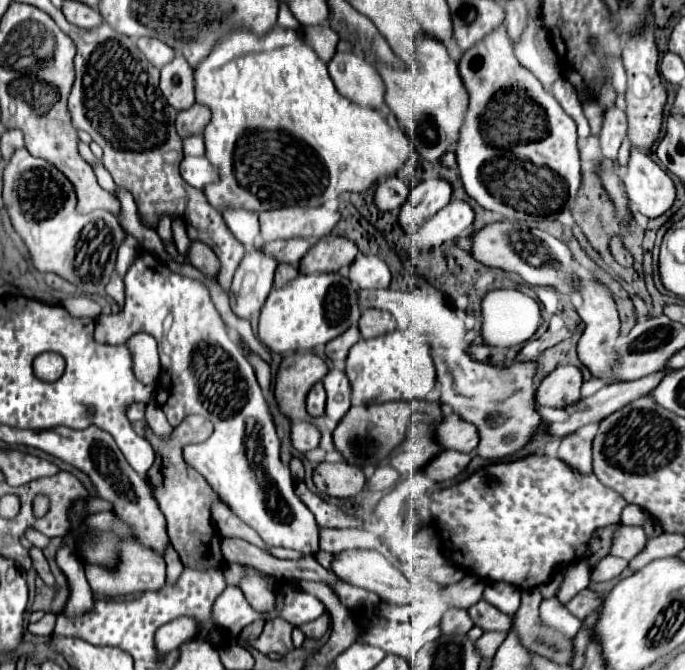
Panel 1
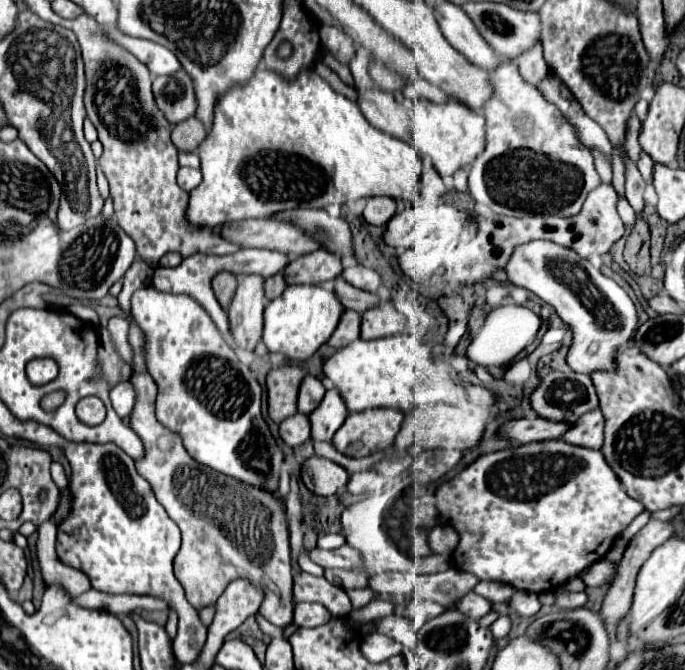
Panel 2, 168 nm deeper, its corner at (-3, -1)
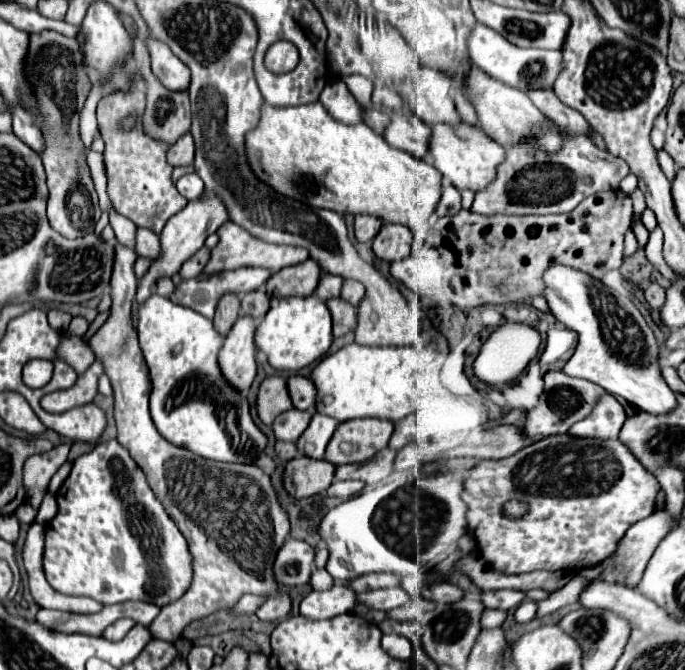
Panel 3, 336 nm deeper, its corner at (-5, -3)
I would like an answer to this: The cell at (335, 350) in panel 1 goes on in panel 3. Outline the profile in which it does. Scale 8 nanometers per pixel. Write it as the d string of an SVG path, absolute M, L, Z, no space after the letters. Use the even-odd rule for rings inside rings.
M339 299L339 301L329 301L329 311L333 315L333 335L335 337L343 337L349 331L355 329L357 325L357 309L353 305L349 305L347 301Z

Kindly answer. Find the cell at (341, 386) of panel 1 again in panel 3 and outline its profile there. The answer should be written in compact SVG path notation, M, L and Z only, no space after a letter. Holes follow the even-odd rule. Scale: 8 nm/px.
M315 413L309 427L305 429L303 437L299 437L299 441L297 441L299 453L313 457L313 459L323 459L327 443L331 441L337 425L339 425L337 419L333 419L329 415Z

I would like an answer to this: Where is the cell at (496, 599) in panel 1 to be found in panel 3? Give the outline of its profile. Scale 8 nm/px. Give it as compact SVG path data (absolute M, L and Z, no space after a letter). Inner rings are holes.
M523 601L523 603L519 605L519 609L515 611L515 619L517 619L519 623L531 621L531 619L535 619L535 615L537 615L537 603L535 603L535 601Z

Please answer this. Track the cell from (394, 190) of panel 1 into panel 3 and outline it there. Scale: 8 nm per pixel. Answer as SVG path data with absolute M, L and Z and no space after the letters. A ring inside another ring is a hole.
M357 215L357 219L355 219L355 237L361 243L365 243L365 241L373 239L379 233L381 225L383 225L383 221L379 221L379 217L375 217L375 215Z

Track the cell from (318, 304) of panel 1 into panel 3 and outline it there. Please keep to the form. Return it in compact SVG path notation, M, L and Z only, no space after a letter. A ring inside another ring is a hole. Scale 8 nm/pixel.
M317 295L275 299L255 333L257 349L261 349L267 355L269 365L279 371L299 371L313 361L319 361L329 351L331 341L331 311Z

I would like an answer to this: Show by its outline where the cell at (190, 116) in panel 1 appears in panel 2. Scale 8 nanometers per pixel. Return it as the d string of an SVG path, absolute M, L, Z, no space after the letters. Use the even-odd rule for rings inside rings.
M195 117L175 125L171 131L171 141L179 151L189 151L189 153L197 151L203 139L205 139L205 127Z

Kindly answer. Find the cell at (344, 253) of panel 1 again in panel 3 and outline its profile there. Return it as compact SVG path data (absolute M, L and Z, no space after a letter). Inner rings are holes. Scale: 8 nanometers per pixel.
M307 259L305 263L285 267L273 273L267 281L267 291L273 297L287 297L287 295L311 295L315 293L321 277L321 267L315 259Z

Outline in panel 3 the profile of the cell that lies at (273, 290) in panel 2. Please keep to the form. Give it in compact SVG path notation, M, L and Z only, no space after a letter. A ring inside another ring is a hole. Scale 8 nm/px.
M265 285L247 293L247 295L243 295L243 299L241 299L241 311L251 313L257 321L261 317L265 317L265 313L269 311L269 305L271 305L271 295L267 293Z

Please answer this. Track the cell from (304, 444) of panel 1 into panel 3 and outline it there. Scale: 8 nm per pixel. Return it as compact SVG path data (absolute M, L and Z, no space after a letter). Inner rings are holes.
M291 409L283 415L279 415L273 423L273 431L277 441L291 441L297 443L297 439L301 437L301 433L307 429L311 421L311 413L309 411L297 411Z

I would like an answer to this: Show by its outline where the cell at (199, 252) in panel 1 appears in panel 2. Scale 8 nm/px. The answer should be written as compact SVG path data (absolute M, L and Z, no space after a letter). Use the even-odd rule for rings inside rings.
M219 273L213 279L213 291L217 301L221 303L221 307L227 311L229 307L229 299L233 299L233 291L237 289L237 275L233 273Z

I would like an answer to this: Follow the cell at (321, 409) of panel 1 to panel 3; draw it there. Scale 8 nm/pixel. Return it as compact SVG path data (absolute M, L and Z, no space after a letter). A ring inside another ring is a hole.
M293 375L287 379L289 389L291 389L291 399L293 399L293 407L307 411L315 407L315 385L311 379L301 377L301 375Z

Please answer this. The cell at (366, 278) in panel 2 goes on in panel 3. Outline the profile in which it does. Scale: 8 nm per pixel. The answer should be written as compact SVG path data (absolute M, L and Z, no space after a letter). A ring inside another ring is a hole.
M345 279L345 283L343 283L343 299L357 307L363 301L363 297L365 297L365 285L361 281L357 281L357 279Z

